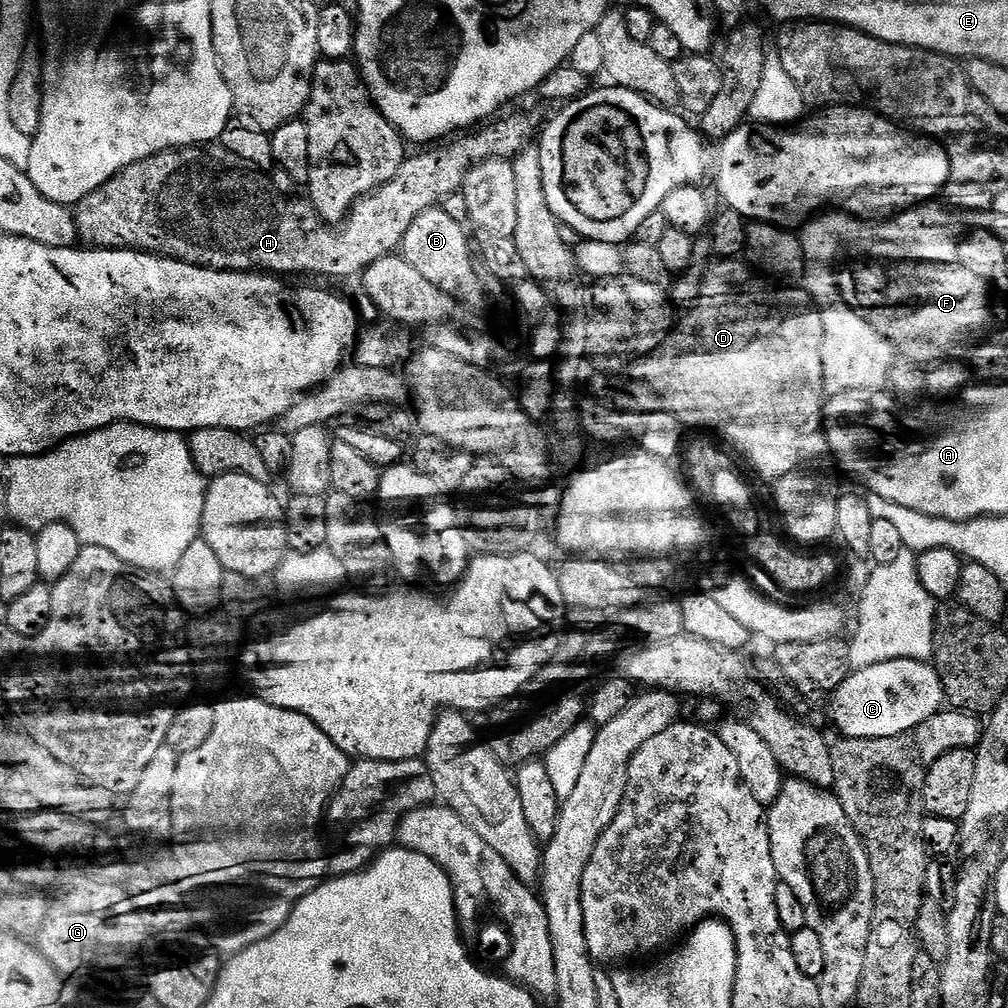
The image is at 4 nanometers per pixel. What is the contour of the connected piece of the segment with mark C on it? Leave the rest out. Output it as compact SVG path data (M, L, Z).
M891 660L878 666L866 666L848 673L847 678L831 693L832 720L836 723L837 733L850 738L890 738L915 733L916 728L926 718L945 707L944 687L940 675L931 663L923 660Z

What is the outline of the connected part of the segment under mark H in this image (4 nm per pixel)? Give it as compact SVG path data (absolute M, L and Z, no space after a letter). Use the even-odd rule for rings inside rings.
M524 112L503 116L433 147L436 148L433 152L420 150L417 156L409 155L402 166L398 166L398 174L394 174L390 182L360 197L343 222L335 226L324 223L316 207L307 199L296 200L280 193L273 186L271 175L239 163L230 150L213 142L192 144L188 148L168 148L126 166L75 205L76 228L85 245L95 245L100 250L143 250L161 258L181 260L184 264L213 268L219 272L306 272L310 276L329 276L332 280L359 277L378 258L393 255L403 245L406 230L410 230L410 222L414 222L418 214L443 205L443 200L455 192L457 195L463 189L466 174L475 164L487 160L511 160L537 139L538 124L536 128L534 117Z

